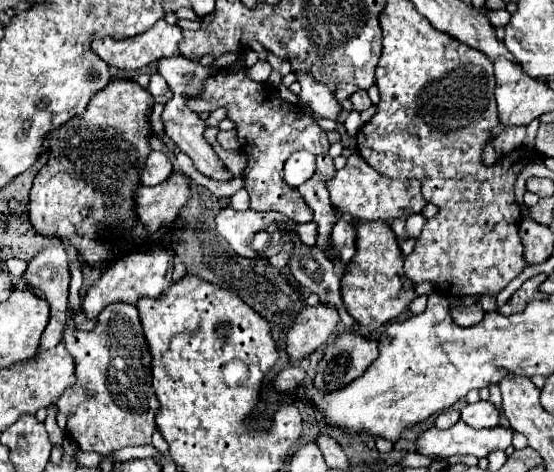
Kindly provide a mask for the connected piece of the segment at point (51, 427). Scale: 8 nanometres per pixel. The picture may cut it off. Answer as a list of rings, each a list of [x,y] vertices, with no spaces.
[[[53,403],[47,408],[48,417],[46,418],[44,425],[49,434],[49,439],[52,446],[62,446],[66,434],[63,433],[62,429],[57,425],[56,416],[57,416],[57,405]]]

